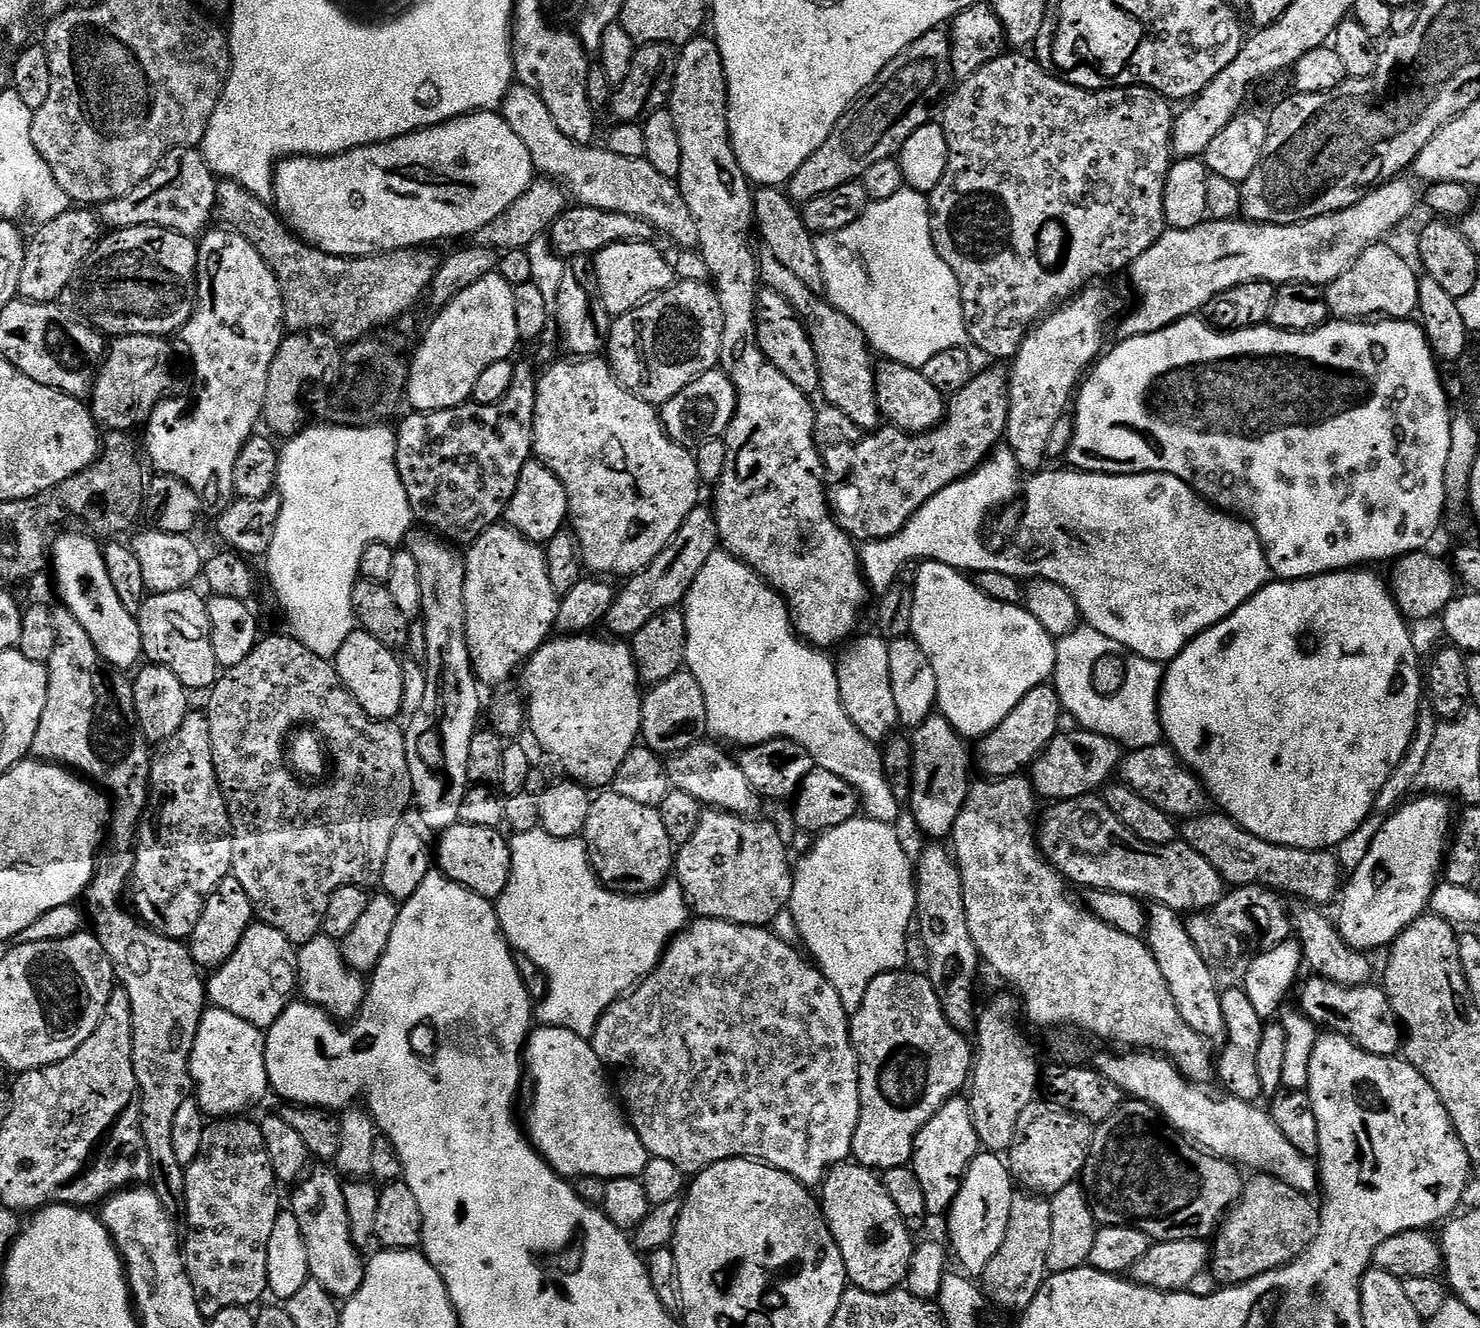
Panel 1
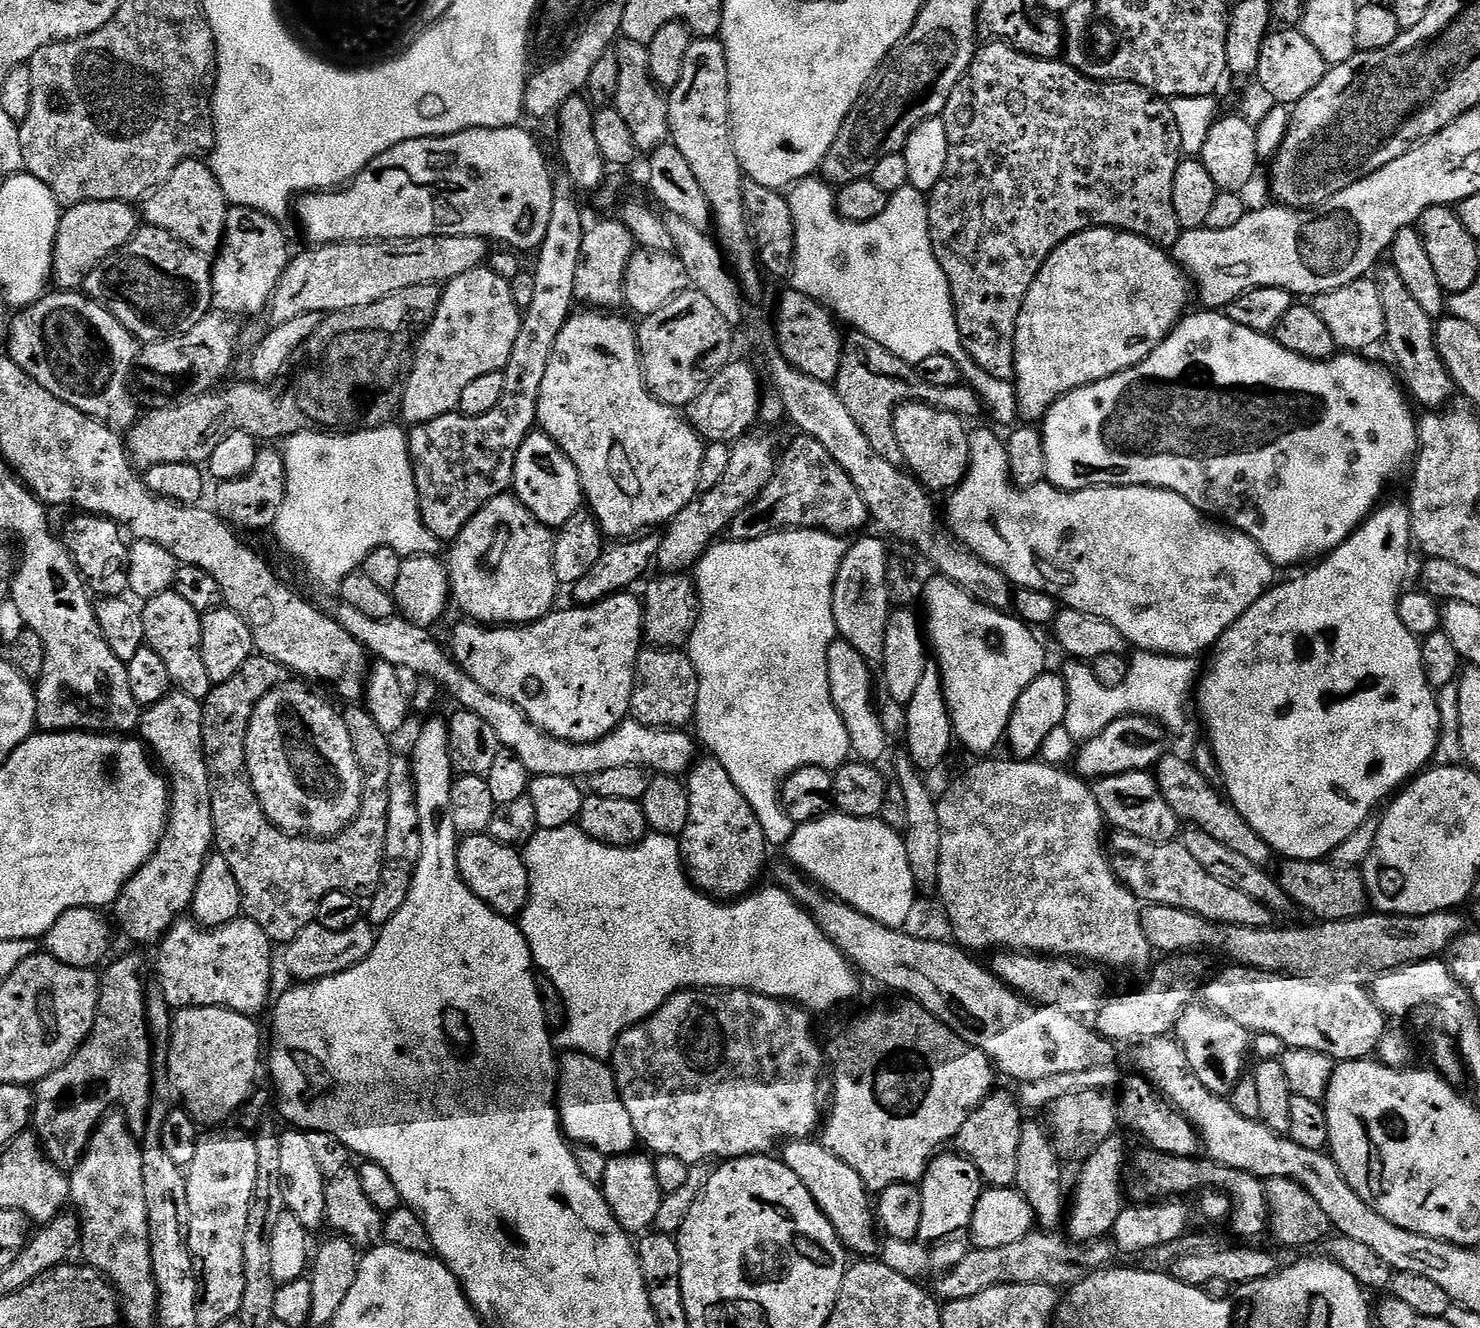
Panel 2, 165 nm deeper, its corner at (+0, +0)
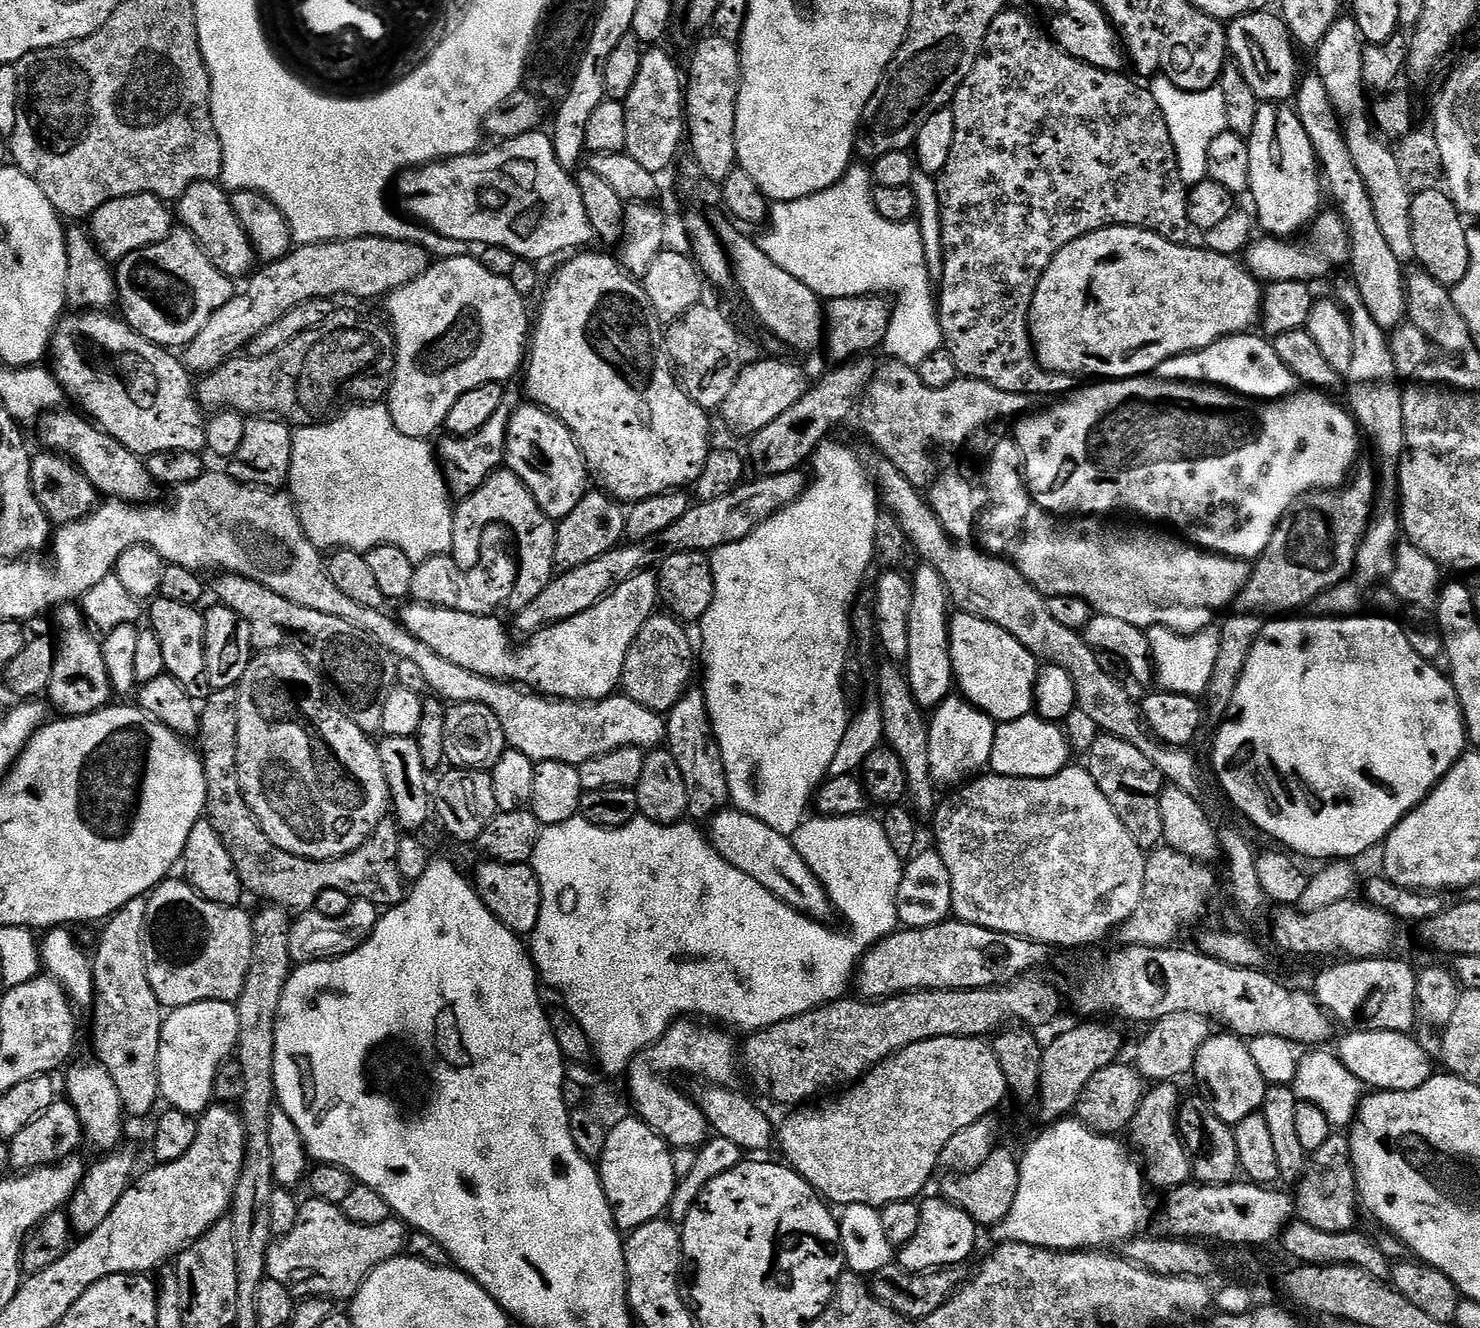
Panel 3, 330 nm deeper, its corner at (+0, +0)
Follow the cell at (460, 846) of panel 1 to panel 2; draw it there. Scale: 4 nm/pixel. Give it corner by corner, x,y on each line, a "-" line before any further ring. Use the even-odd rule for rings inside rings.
465,836
456,850
456,864
468,890
473,892
493,912
500,916
516,918
528,905
528,871
523,855
517,849
500,844
491,836

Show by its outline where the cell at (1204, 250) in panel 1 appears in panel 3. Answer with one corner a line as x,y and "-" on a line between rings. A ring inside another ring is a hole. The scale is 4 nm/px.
1335,210
1321,211
1313,219
1307,229
1308,237
1304,244
1299,244
1296,238
1277,238
1268,234
1260,240
1253,239
1246,249
1246,267
1257,280
1271,282
1274,280
1303,280
1313,282
1319,276
1328,276
1335,268
1348,264
1348,227
1339,212

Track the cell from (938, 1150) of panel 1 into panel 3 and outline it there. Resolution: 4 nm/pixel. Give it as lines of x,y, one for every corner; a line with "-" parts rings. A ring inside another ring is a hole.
944,1198
939,1199
928,1200
919,1205
917,1233
898,1252
899,1267
905,1272
927,1273
960,1266
963,1260
971,1258
972,1251
976,1248
977,1224
955,1204

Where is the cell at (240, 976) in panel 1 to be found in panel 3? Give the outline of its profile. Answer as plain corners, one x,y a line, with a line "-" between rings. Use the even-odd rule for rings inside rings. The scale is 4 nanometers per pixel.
165,878
161,884
157,884
152,889
147,897
146,914
148,919
142,937
146,974
161,1009
171,1010
207,1000
235,1002
242,992
254,950
252,916
249,913
244,913
243,907
228,907
204,900
183,879
172,879

